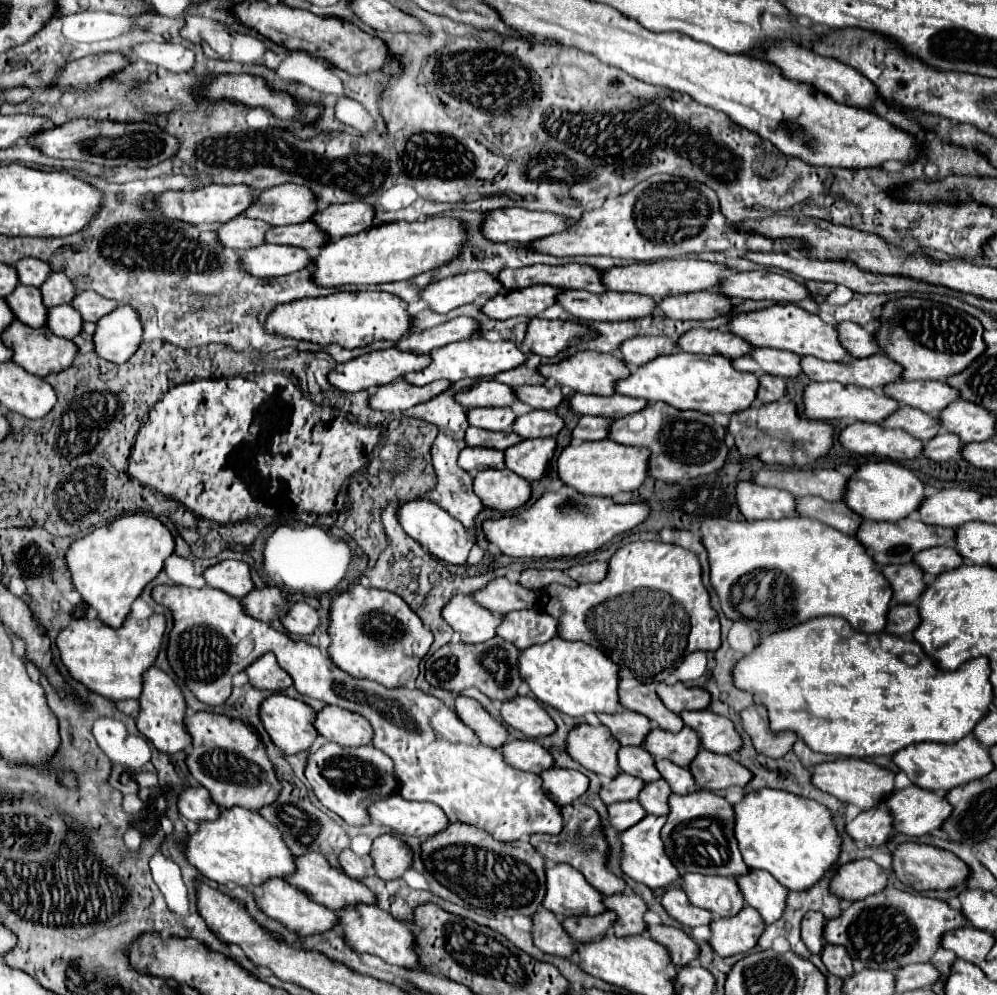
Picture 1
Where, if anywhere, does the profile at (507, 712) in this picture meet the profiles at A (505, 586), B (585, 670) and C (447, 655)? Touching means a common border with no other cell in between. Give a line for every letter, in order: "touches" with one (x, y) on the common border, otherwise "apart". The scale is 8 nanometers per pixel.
A: apart
B: touches (538, 701)
C: touches (509, 700)

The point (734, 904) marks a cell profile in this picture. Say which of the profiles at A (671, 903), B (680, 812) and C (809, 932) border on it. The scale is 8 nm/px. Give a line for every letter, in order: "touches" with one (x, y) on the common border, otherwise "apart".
A: touches (698, 906)
B: touches (708, 874)
C: apart

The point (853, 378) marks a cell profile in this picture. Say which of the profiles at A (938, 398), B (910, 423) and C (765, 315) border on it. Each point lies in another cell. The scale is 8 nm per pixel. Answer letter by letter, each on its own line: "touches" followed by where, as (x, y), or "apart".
A: touches (891, 382)
B: apart
C: touches (826, 360)

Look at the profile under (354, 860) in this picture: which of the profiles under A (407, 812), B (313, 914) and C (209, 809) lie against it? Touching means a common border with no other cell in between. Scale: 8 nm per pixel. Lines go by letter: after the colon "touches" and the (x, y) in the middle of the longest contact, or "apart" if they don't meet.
A: apart
B: apart
C: apart

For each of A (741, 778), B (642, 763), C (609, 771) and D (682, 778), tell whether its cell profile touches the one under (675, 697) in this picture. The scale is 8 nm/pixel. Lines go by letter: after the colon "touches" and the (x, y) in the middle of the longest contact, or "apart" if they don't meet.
A: apart
B: apart
C: apart
D: apart

